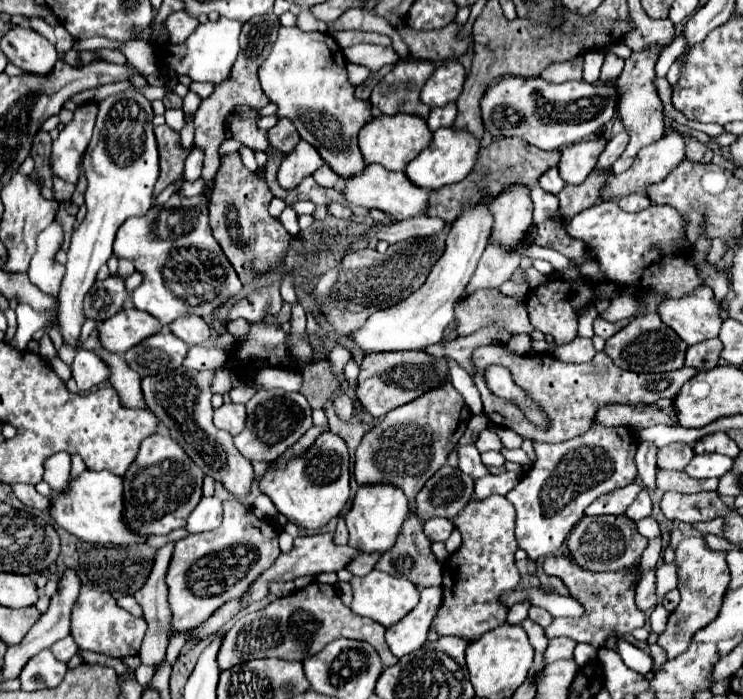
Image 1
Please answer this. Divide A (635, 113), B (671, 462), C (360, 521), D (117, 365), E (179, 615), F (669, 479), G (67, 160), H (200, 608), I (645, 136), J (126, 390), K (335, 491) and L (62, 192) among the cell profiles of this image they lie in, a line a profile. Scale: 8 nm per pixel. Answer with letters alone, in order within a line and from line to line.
A I
B
C
D J
E H
F
G
K
L

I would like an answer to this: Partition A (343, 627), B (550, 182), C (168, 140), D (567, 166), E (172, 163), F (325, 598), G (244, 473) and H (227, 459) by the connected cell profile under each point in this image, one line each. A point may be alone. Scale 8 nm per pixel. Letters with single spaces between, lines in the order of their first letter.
A F
B
C E
D
G H

